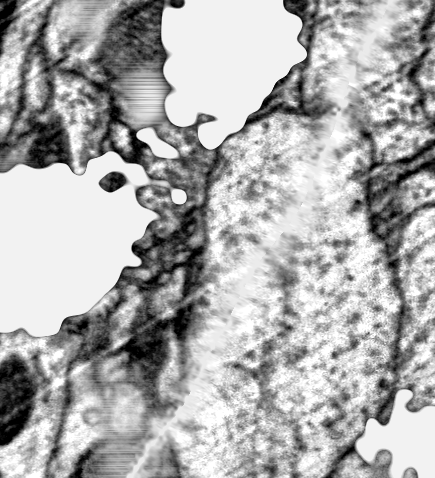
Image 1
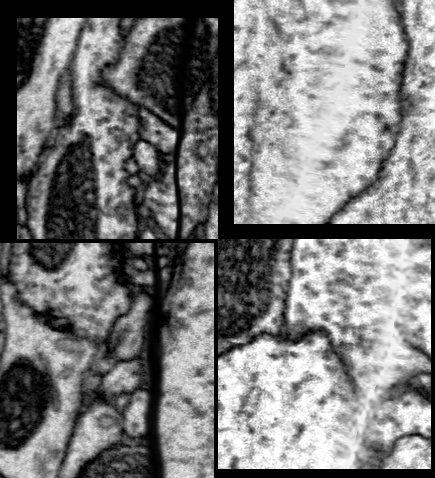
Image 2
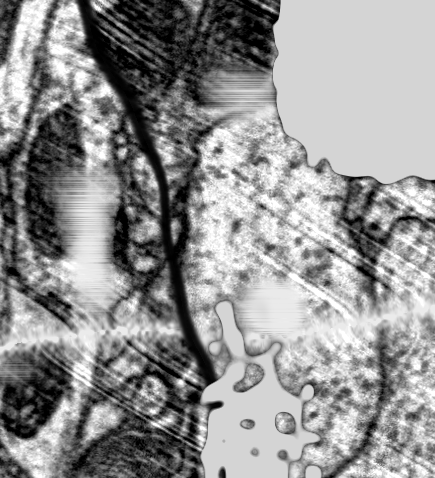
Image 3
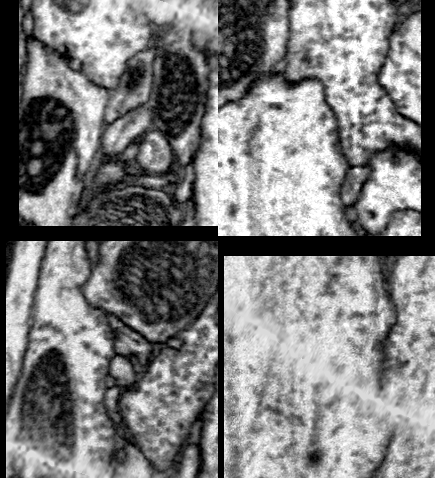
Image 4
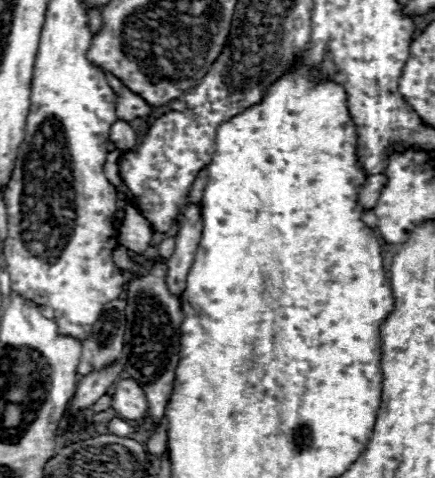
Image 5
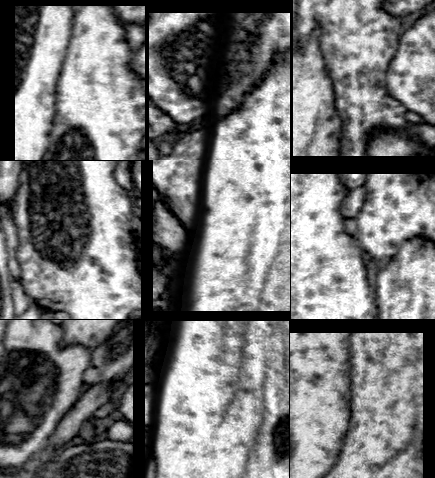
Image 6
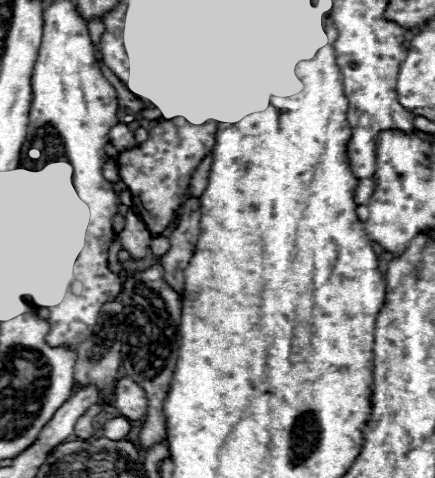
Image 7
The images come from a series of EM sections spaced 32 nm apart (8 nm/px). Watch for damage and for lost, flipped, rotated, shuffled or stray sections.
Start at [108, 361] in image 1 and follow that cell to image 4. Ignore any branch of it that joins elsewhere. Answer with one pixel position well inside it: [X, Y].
[117, 137]

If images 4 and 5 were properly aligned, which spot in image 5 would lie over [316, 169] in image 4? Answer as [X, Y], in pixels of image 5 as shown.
[338, 176]

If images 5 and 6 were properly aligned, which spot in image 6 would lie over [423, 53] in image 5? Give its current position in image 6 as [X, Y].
[414, 47]

